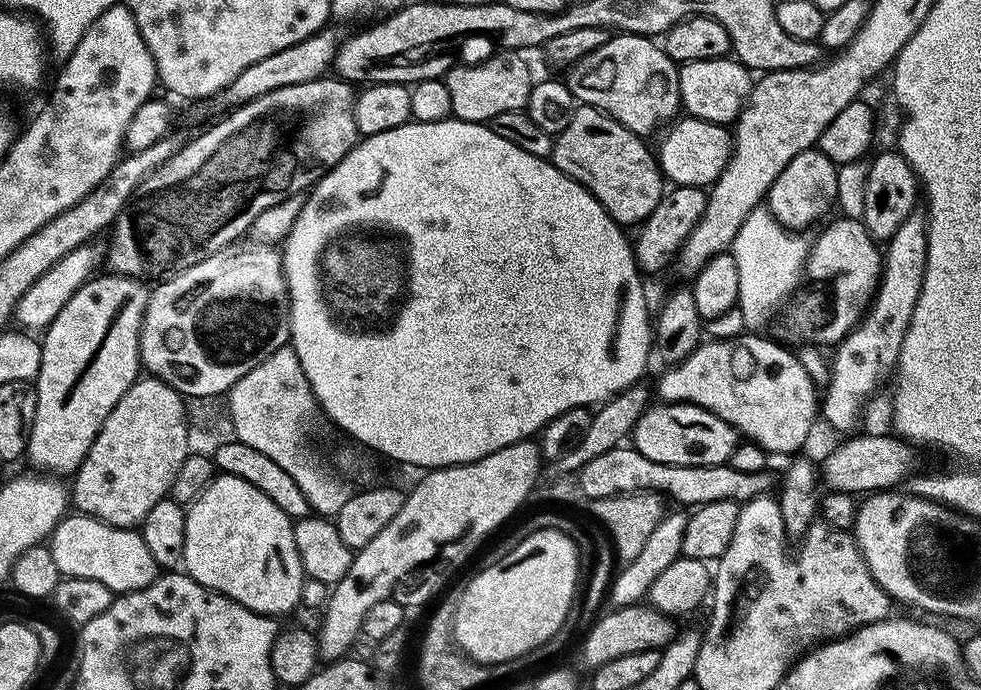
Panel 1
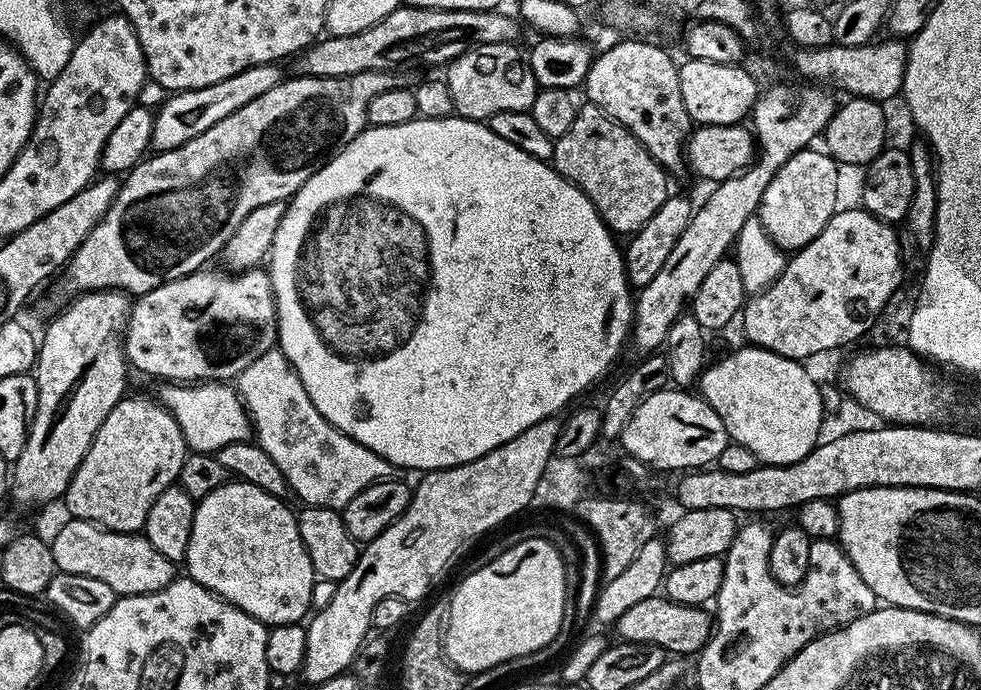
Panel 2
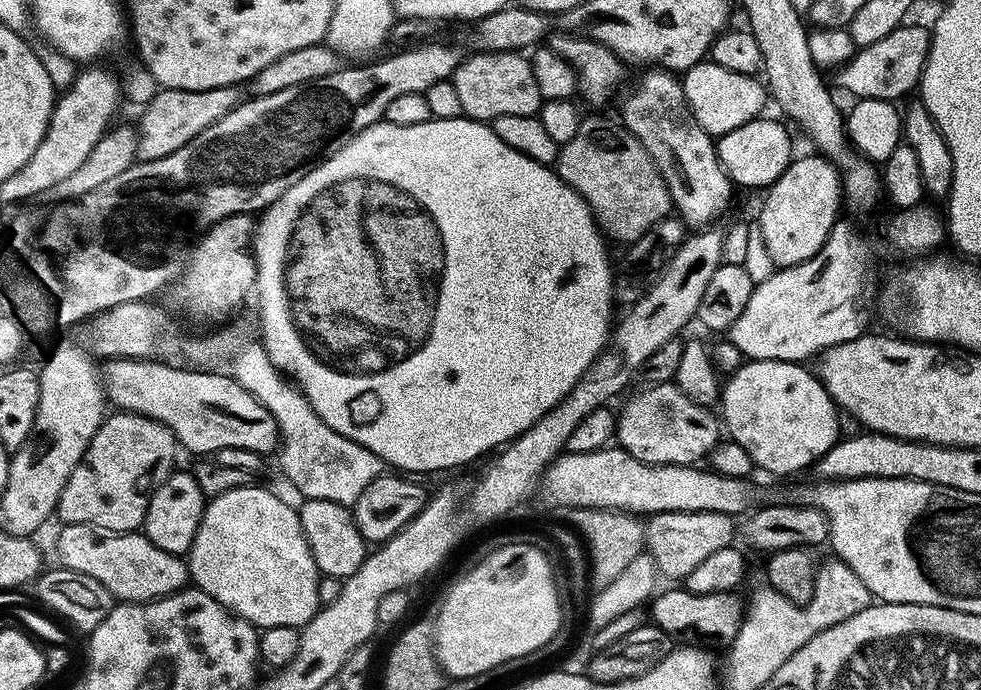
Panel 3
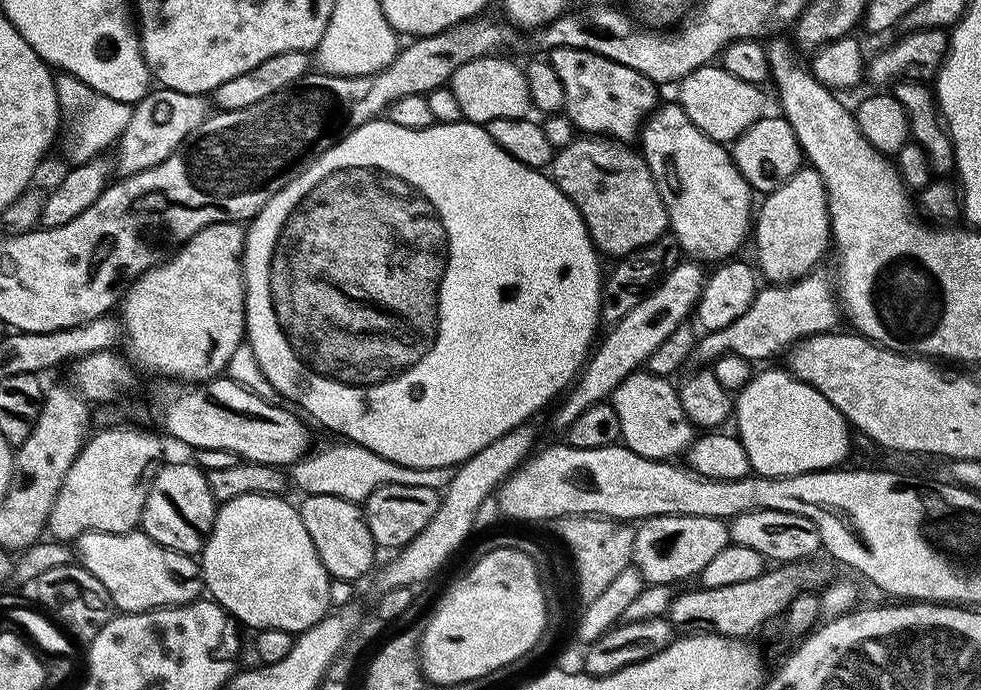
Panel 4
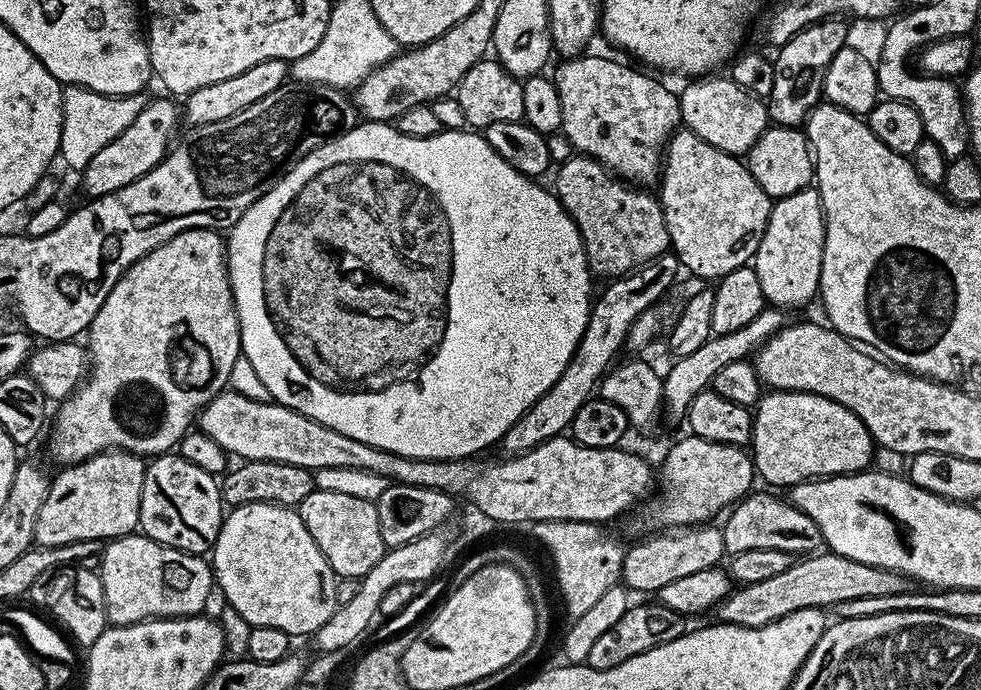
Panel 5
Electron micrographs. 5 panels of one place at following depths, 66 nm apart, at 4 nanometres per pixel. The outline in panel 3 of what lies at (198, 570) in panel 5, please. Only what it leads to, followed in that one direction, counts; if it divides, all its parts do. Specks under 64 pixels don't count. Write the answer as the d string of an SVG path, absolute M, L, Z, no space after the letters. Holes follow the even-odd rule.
M64 524L61 532L56 536L56 556L61 565L75 572L81 572L94 577L106 590L110 590L113 597L120 602L143 604L146 600L160 600L163 596L169 596L180 591L189 583L190 573L187 563L181 557L170 554L139 531L125 532L123 534L104 534L101 540L96 540L97 533L87 524Z

